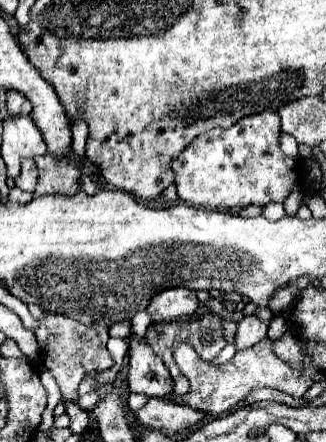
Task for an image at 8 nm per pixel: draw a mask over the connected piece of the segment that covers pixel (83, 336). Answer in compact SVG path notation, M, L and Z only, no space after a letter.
M45 312L45 316L39 320L39 326L35 328L35 336L41 348L41 360L43 366L55 376L61 394L65 396L65 400L73 400L77 394L77 386L83 380L83 376L89 370L109 370L113 366L113 358L109 354L109 350L105 348L107 340L109 340L109 330L101 324L93 324L93 326L85 326L73 318L65 318L63 314L53 314L53 312Z

